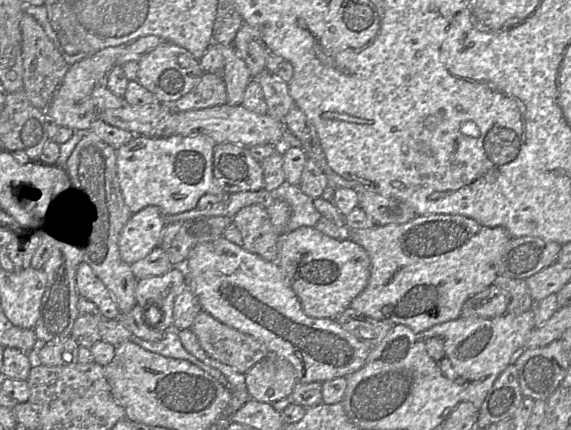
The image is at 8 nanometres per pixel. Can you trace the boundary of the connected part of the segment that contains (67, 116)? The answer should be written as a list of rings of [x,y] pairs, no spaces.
[[[153,35],[138,38],[126,45],[109,47],[95,52],[69,67],[61,84],[57,88],[46,109],[59,127],[69,127],[74,131],[86,132],[97,118],[97,110],[92,100],[92,92],[96,86],[105,84],[109,72],[116,65],[123,66],[129,61],[139,62],[143,56],[157,47],[162,40]]]

